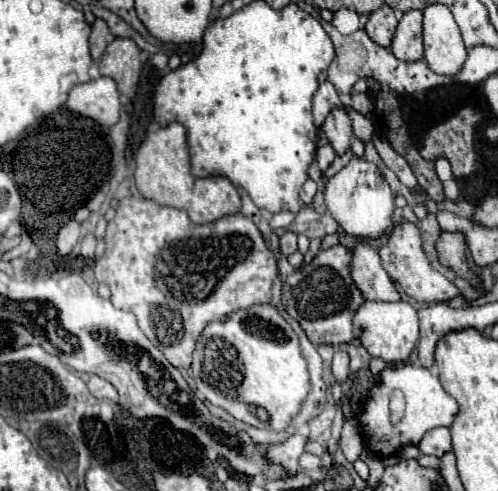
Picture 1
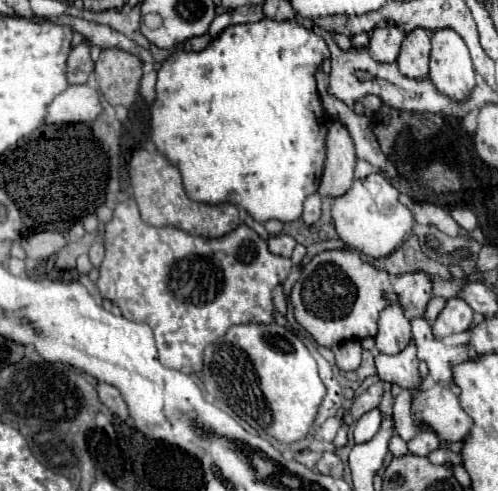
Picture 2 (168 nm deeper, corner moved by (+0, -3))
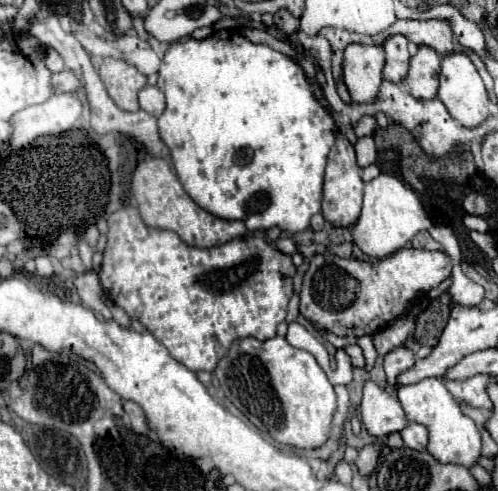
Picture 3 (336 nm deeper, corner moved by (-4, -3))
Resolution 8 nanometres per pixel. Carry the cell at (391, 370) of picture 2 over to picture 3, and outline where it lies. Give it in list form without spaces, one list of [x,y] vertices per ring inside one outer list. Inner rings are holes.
[[[423,378],[417,384],[401,386],[397,390],[397,394],[399,394],[399,402],[401,402],[403,410],[405,410],[407,420],[423,424],[429,430],[427,450],[439,462],[443,462],[443,464],[447,464],[447,462],[461,464],[465,468],[469,468],[469,466],[473,466],[477,462],[477,458],[481,456],[481,434],[479,434],[475,422],[469,416],[461,414],[459,404],[447,392],[441,378]]]

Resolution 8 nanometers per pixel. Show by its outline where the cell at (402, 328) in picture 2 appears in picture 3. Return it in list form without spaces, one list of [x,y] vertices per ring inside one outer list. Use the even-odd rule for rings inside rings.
[[[397,346],[395,350],[387,352],[385,354],[385,374],[387,374],[387,382],[393,386],[395,384],[395,378],[405,372],[407,368],[411,368],[415,364],[413,360],[413,352],[407,348],[407,346]]]

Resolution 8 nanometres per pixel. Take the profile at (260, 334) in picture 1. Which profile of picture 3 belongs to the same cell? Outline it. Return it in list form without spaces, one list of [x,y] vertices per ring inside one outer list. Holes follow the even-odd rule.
[[[275,336],[269,340],[255,340],[255,338],[239,338],[235,340],[235,344],[229,348],[227,356],[219,360],[217,368],[215,368],[215,378],[219,380],[219,386],[223,390],[223,394],[239,408],[243,410],[243,414],[265,434],[269,434],[273,440],[293,446],[293,448],[317,448],[323,446],[327,436],[329,436],[329,428],[331,428],[331,420],[337,408],[337,398],[333,392],[333,384],[329,382],[327,374],[319,368],[319,364],[315,362],[313,354],[309,354],[307,350],[295,348],[287,342],[287,338],[283,336]]]

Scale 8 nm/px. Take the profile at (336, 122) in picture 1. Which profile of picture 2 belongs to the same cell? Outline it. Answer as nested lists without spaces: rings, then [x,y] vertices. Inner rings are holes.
[[[331,122],[327,134],[327,160],[319,184],[319,196],[343,196],[355,182],[355,162],[355,146],[347,128],[341,122]]]

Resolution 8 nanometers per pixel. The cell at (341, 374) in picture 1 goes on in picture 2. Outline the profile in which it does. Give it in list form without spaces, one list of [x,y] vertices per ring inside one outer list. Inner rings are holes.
[[[347,340],[339,346],[335,346],[333,350],[335,350],[337,366],[341,370],[357,370],[359,368],[359,362],[361,362],[361,342],[359,340]]]

